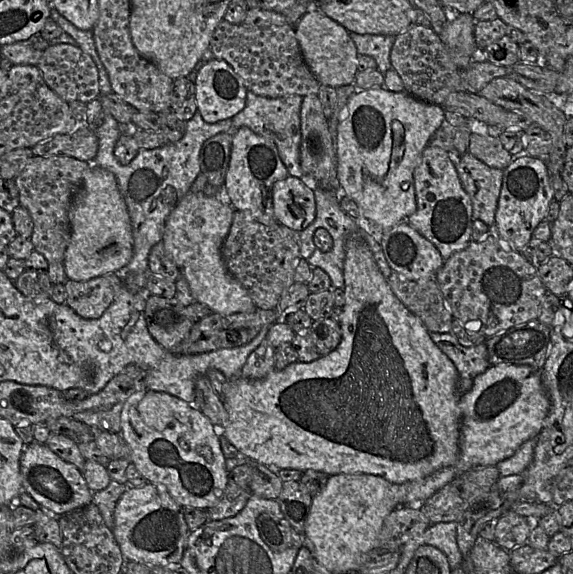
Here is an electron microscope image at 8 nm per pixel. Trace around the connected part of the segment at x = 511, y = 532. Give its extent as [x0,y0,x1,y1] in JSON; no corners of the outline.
[494,511,538,551]

